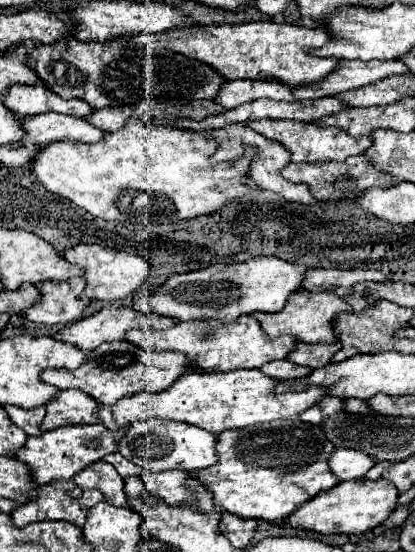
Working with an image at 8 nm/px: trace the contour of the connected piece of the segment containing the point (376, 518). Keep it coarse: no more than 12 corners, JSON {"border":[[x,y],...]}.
{"border":[[385,478],[345,480],[289,518],[319,534],[361,534],[397,508]]}

